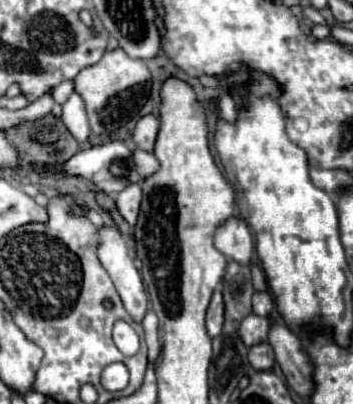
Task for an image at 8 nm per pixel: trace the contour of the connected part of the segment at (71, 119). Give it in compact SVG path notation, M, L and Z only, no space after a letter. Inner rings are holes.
M72 93L70 99L62 105L62 123L78 143L88 141L90 127L88 127L88 121L86 121L84 101L82 101L82 97L78 97L78 93Z

